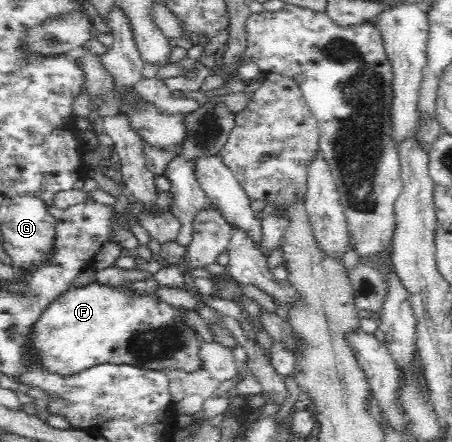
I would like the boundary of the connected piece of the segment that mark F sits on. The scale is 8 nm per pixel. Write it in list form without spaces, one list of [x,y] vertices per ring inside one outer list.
[[[94,281],[91,284],[65,291],[50,302],[33,323],[27,336],[27,350],[30,362],[47,375],[59,375],[63,379],[80,374],[101,364],[129,364],[150,370],[173,369],[187,373],[203,369],[199,359],[199,340],[195,331],[187,325],[181,311],[163,302],[157,296],[132,296],[120,288],[106,286]]]

